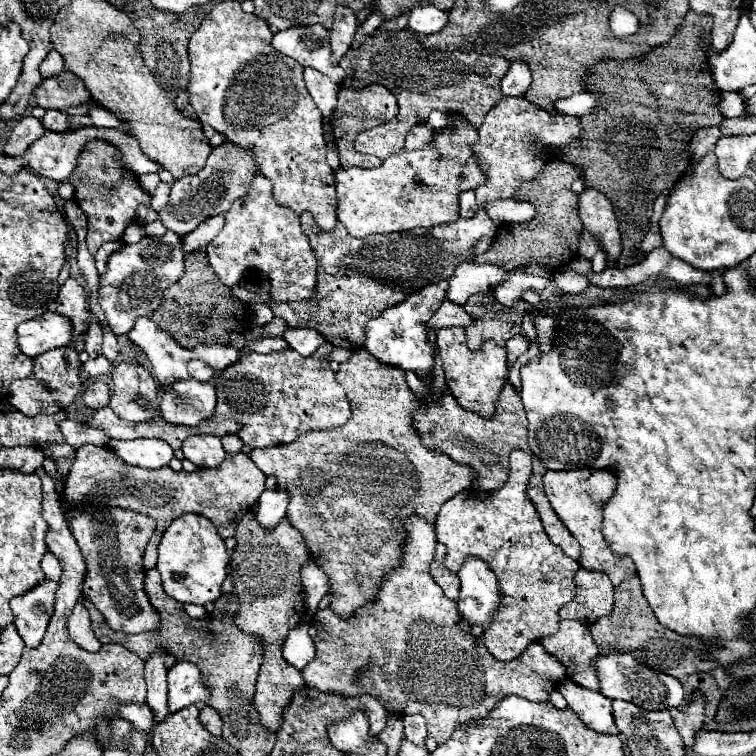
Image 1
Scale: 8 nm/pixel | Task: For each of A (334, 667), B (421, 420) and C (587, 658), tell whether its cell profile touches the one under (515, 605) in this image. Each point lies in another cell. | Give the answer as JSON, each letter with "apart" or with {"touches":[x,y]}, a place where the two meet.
{"A":{"touches":[504,660]},"B":{"touches":[508,471]},"C":{"touches":[553,633]}}

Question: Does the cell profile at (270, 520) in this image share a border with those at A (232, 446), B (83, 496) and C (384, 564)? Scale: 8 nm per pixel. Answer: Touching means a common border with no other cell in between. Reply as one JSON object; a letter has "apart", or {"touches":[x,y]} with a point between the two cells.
{"A":"apart","B":{"touches":[256,500]},"C":{"touches":[287,496]}}

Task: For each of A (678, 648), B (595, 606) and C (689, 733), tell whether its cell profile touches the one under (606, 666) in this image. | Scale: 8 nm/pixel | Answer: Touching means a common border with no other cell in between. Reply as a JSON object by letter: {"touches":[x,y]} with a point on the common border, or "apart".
{"A":{"touches":[661,672]},"B":"apart","C":{"touches":[680,707]}}

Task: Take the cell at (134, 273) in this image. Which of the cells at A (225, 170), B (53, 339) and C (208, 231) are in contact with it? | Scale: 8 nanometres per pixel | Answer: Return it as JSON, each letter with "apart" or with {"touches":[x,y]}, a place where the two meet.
{"A":{"touches":[174,232]},"B":"apart","C":{"touches":[183,245]}}

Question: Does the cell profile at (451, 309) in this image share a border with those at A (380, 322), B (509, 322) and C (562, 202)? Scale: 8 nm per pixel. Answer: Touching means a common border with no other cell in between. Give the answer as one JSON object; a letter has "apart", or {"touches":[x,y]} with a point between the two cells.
{"A":{"touches":[432,314]},"B":{"touches":[470,315]},"C":"apart"}

